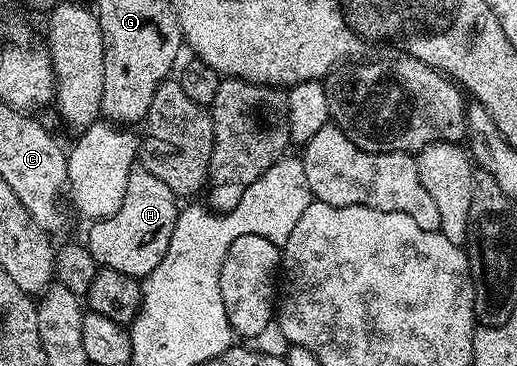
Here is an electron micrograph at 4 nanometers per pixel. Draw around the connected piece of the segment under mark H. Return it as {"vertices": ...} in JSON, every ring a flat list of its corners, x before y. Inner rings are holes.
{"vertices":[[136,168,129,176,121,208,117,208,113,216,90,223,91,231,85,239,87,251,100,267,113,272,125,272,125,276,142,280,153,272,153,268,157,268,157,264,161,264,169,248,169,240,173,236,180,209,175,193,165,184,161,184,161,180,153,176,153,172]]}

